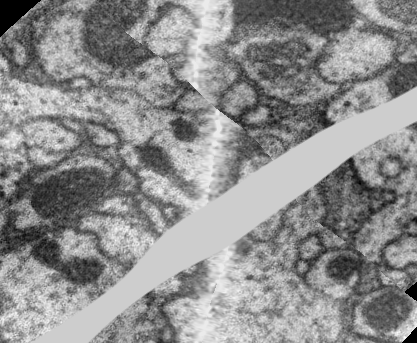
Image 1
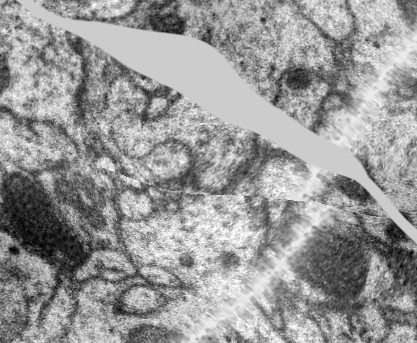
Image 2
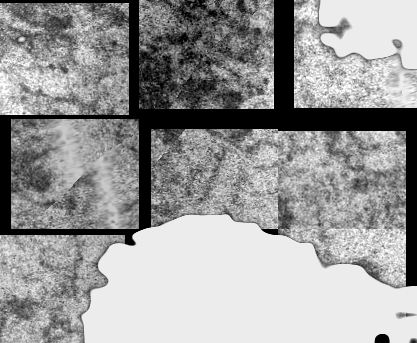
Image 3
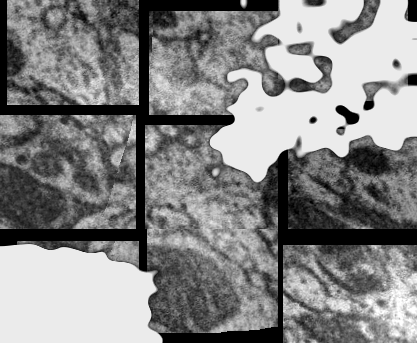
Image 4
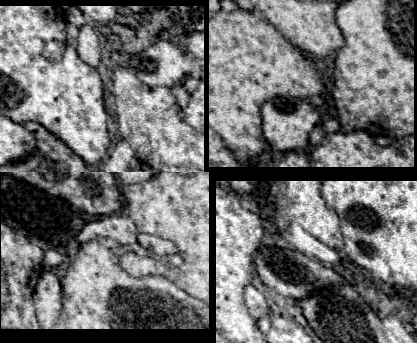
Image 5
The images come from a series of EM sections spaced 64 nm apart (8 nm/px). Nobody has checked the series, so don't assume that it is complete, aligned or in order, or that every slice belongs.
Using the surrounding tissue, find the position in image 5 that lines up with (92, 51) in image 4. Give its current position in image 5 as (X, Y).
(92, 88)

